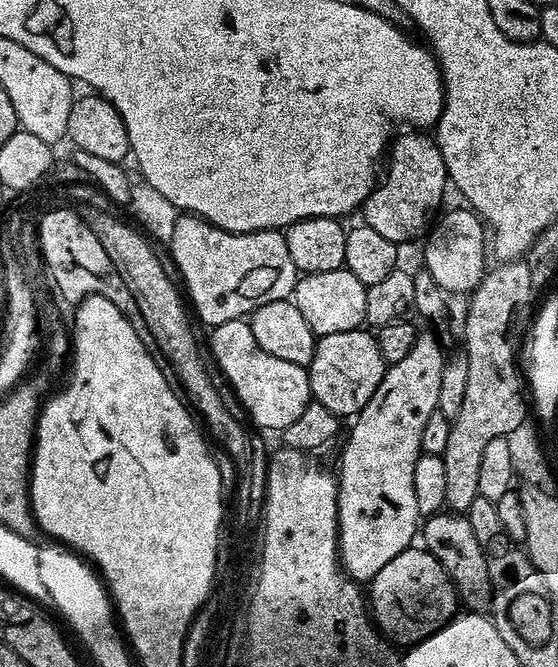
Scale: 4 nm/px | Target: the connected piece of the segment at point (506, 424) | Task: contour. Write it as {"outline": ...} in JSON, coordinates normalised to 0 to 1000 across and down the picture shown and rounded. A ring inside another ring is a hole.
{"outline":[[[937,388],[914,390],[909,393],[896,393],[887,397],[891,402],[876,400],[866,417],[860,420],[860,427],[855,429],[848,438],[837,445],[839,469],[832,474],[832,517],[830,526],[837,529],[841,537],[841,559],[835,568],[835,588],[830,592],[828,612],[821,618],[821,624],[806,630],[806,657],[799,661],[799,675],[796,676],[796,697],[799,699],[799,747],[796,754],[801,766],[823,768],[835,771],[842,765],[842,753],[849,753],[849,747],[858,744],[857,735],[857,709],[860,709],[864,694],[864,679],[871,676],[871,667],[882,661],[884,657],[905,657],[918,645],[927,643],[930,637],[950,624],[950,606],[943,598],[943,576],[935,568],[935,552],[925,547],[925,526],[934,526],[935,511],[941,508],[943,499],[957,478],[957,456],[953,462],[953,436],[957,427],[950,420],[950,406]]]}

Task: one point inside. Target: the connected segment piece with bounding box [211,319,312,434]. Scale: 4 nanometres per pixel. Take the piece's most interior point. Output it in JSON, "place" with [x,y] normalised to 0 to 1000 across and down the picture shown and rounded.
{"place":[491,589]}

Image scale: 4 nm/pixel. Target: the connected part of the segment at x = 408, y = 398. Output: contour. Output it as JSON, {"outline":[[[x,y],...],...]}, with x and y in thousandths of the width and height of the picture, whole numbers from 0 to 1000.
{"outline":[[[754,496],[746,505],[735,531],[715,543],[694,547],[677,585],[663,591],[663,603],[629,631],[624,661],[609,678],[609,708],[606,706],[606,825],[609,850],[622,858],[629,870],[663,873],[692,843],[713,837],[720,825],[740,820],[749,804],[749,787],[756,775],[749,753],[742,747],[742,693],[756,682],[756,643],[771,621],[783,618],[785,588],[790,583],[792,558],[799,529],[789,519],[789,510],[774,498]]]}

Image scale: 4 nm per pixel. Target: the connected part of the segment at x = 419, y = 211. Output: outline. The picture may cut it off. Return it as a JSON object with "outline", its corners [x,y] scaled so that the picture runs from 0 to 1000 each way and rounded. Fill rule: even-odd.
{"outline":[[[753,195],[726,198],[731,199],[713,201],[701,211],[695,228],[701,246],[692,270],[686,268],[645,309],[647,331],[711,369],[762,352],[767,337],[794,310],[796,291],[806,276],[797,238],[780,205]]]}

